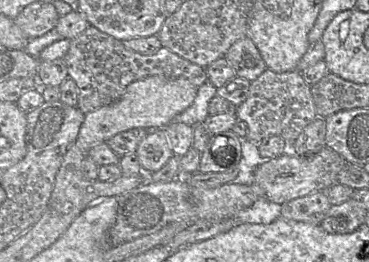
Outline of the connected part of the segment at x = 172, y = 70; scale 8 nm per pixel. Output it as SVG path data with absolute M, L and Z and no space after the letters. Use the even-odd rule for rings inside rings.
M89 26L82 34L71 40L64 56L68 78L78 87L78 106L84 114L109 105L121 98L126 88L136 80L151 76L165 79L185 78L197 89L208 79L206 69L181 58L165 47L155 54L144 55L127 49L120 40Z

